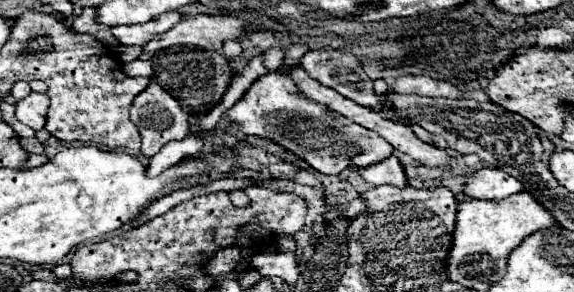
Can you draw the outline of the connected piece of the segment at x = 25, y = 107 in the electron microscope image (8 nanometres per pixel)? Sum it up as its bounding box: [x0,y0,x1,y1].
[16,93,50,131]

